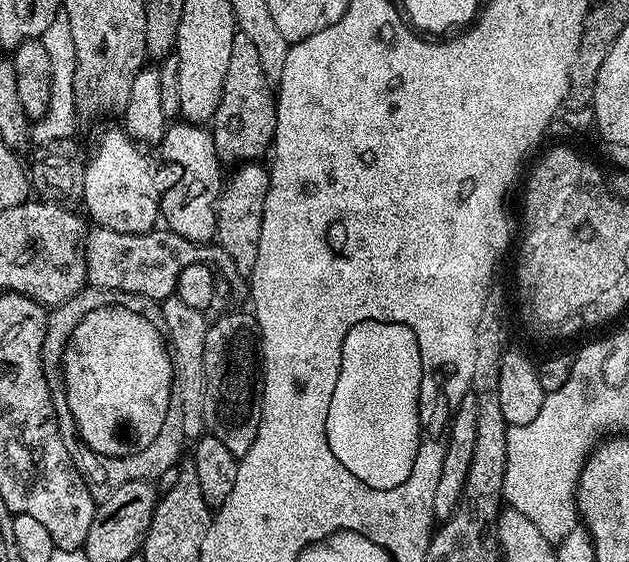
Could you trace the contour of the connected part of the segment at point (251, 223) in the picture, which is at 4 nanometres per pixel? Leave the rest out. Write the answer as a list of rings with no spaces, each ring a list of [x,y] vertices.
[[[240,164],[235,167],[236,170],[232,174],[232,179],[225,181],[223,183],[222,189],[220,191],[219,198],[216,199],[216,233],[214,235],[215,245],[220,245],[220,250],[229,258],[232,263],[230,263],[231,269],[238,271],[238,273],[245,276],[251,275],[252,269],[254,268],[254,260],[256,259],[256,241],[258,236],[262,232],[262,212],[266,208],[266,192],[268,191],[268,170],[265,167],[260,167],[260,164]]]

